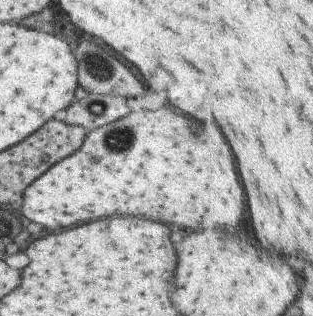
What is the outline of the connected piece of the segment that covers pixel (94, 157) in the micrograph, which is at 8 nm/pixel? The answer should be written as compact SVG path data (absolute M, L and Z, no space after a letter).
M169 107L159 111L129 113L123 119L92 129L83 145L65 159L49 167L23 190L21 215L43 225L47 231L65 229L101 217L133 215L151 221L177 225L183 229L237 227L247 213L247 195L237 169L237 159L217 123L199 123Z

